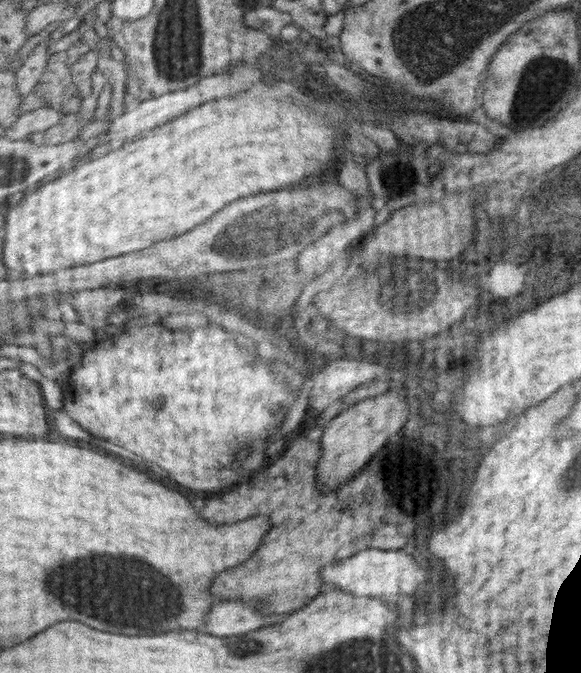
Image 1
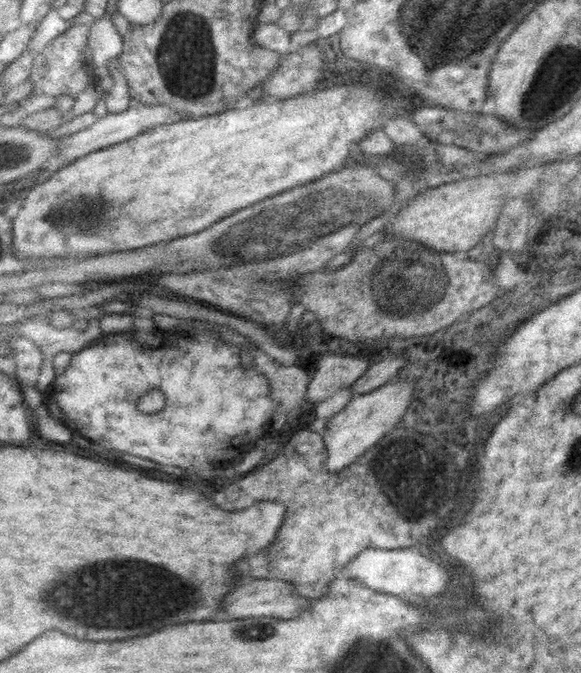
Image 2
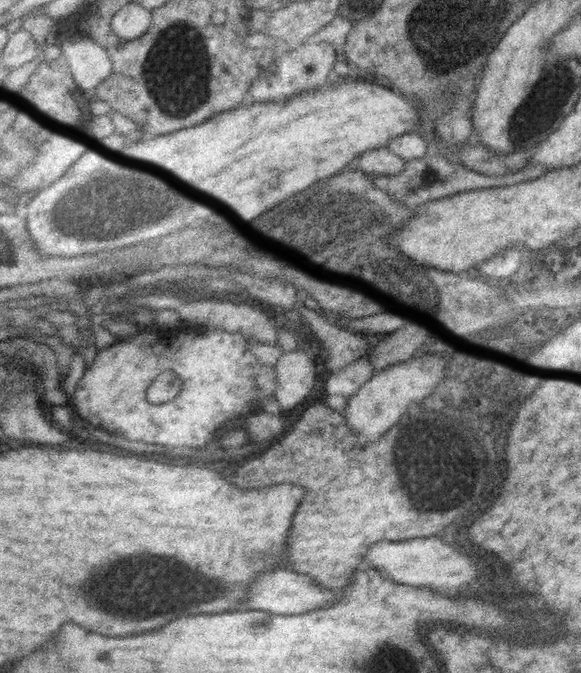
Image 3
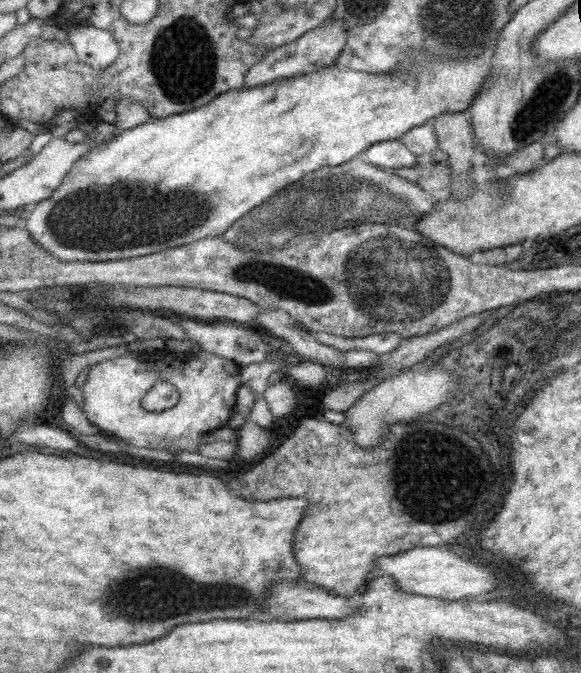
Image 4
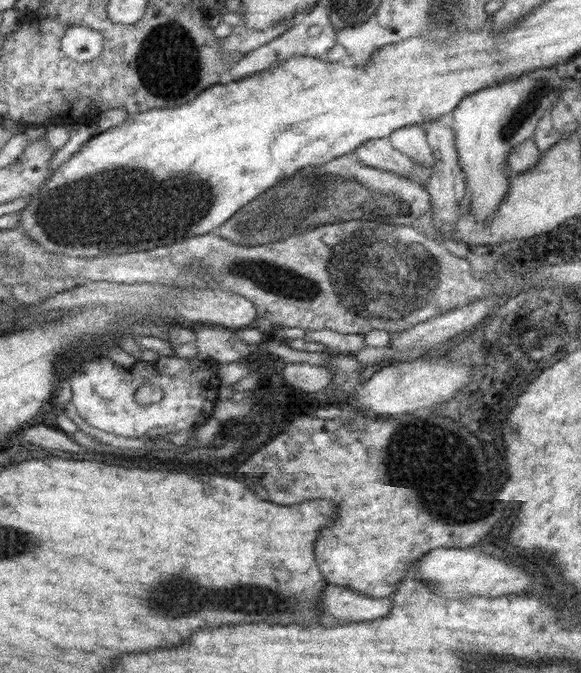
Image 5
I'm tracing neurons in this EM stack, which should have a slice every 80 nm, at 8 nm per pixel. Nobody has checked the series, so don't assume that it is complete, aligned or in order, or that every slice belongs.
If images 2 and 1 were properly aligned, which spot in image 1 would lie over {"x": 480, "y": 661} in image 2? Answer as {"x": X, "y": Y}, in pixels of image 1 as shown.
{"x": 474, "y": 658}

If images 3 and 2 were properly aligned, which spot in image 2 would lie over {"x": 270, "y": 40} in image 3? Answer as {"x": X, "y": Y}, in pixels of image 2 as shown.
{"x": 271, "y": 37}

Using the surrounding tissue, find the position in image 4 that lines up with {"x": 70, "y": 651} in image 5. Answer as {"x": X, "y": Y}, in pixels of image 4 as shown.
{"x": 56, "y": 649}

